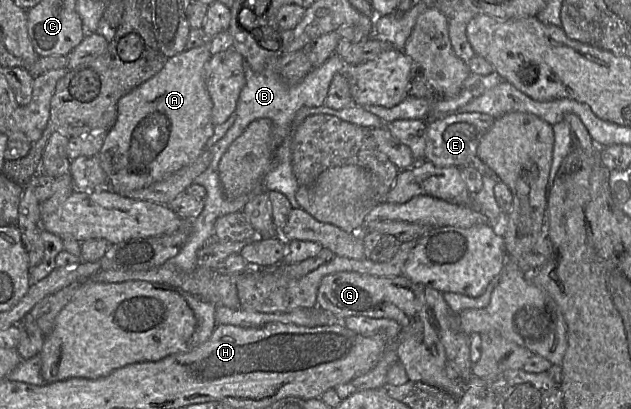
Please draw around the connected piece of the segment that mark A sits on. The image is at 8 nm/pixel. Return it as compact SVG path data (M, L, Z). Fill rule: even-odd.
M208 45L186 49L169 58L154 77L120 98L117 103L116 123L107 131L97 155L106 173L110 190L147 187L192 163L202 154L215 127L211 118L213 104L205 82L205 70L211 56Z

